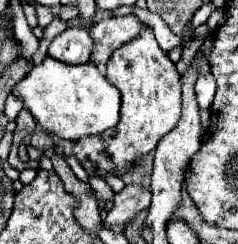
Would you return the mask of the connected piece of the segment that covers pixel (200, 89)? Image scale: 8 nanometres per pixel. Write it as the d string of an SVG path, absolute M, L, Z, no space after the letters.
M210 71L202 73L202 77L196 83L196 97L200 103L200 109L210 109L212 101L214 101L214 93L216 93L216 81L212 77Z

